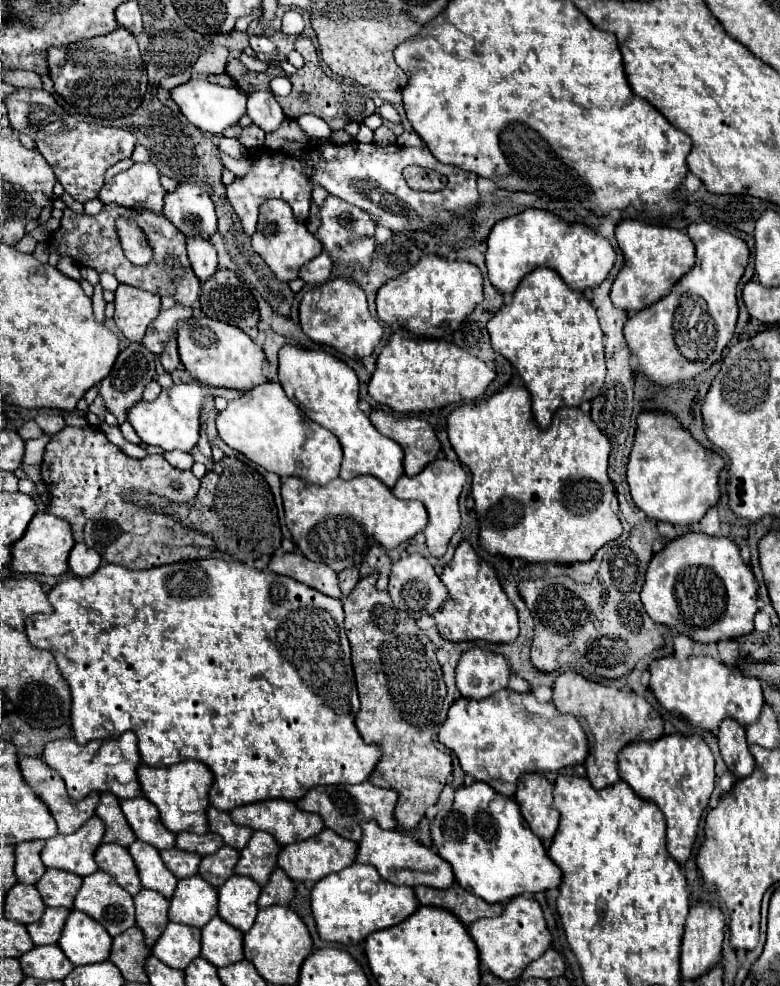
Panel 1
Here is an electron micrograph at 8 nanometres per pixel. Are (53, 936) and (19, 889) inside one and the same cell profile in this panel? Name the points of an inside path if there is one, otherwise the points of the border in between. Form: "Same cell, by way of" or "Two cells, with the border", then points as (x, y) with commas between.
Two cells, with the border (27, 925), (38, 922), (38, 920), (40, 920), (40, 918), (42, 918), (42, 916), (44, 915), (44, 912), (46, 911), (47, 907)

